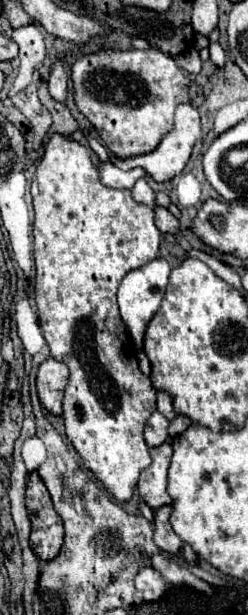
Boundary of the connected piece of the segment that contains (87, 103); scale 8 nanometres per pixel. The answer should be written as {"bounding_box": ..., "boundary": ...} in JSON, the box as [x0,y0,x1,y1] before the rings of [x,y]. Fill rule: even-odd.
{"bounding_box":[71,47,197,159],"boundary":[[[157,47],[149,49],[101,49],[97,53],[89,53],[79,57],[71,65],[71,81],[73,81],[73,97],[77,103],[77,109],[91,121],[91,125],[97,129],[105,145],[119,157],[129,159],[135,155],[151,153],[159,141],[171,131],[173,125],[173,111],[181,103],[191,103],[197,87],[191,81],[191,77],[175,63],[173,57],[165,55]]]}

